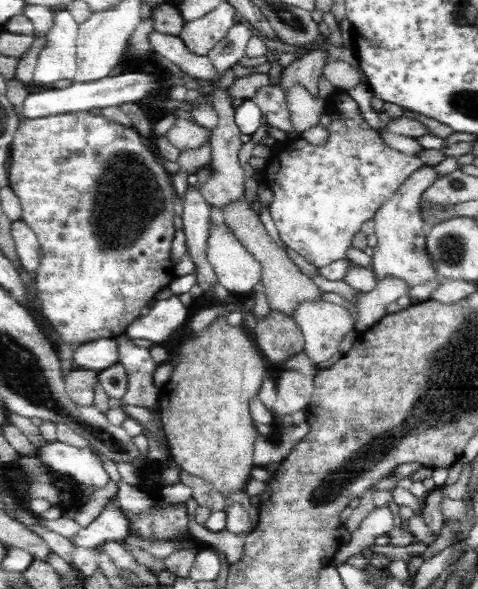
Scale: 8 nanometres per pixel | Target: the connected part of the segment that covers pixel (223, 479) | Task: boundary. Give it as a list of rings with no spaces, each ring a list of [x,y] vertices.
[[[226,317],[213,320],[197,334],[187,334],[179,342],[175,355],[178,356],[178,362],[161,391],[157,408],[161,429],[168,441],[169,454],[182,470],[214,484],[225,497],[223,511],[226,513],[231,504],[228,495],[245,491],[247,481],[251,478],[251,470],[256,468],[254,446],[260,434],[252,421],[248,399],[258,394],[264,372],[268,369],[267,362],[256,347],[253,337],[246,333],[242,325],[229,325]]]

